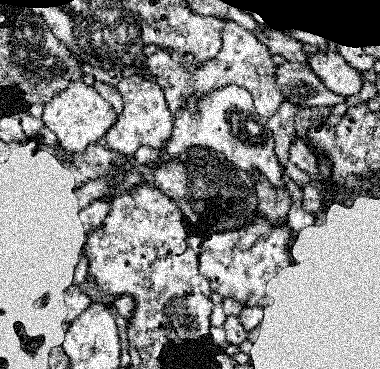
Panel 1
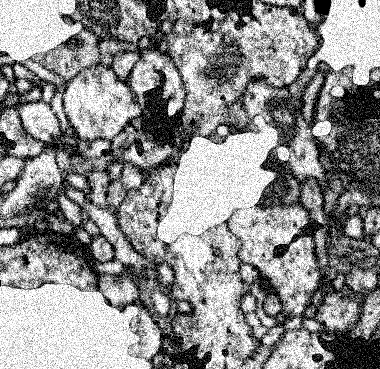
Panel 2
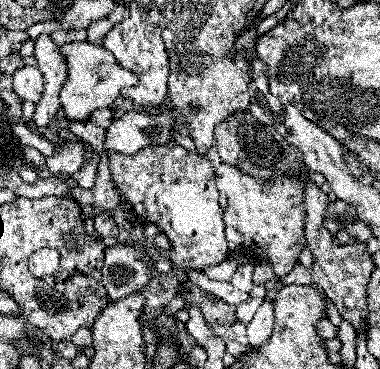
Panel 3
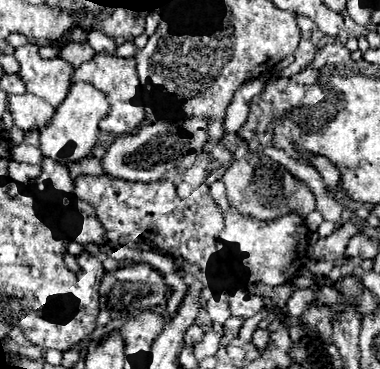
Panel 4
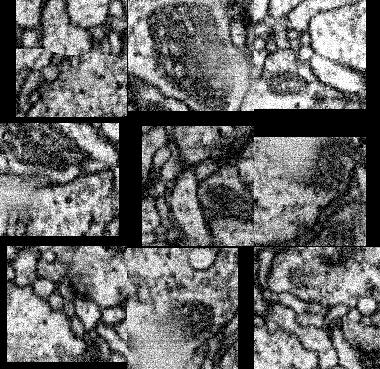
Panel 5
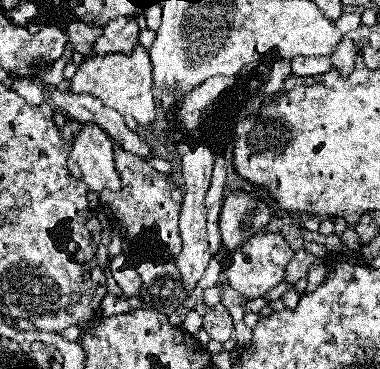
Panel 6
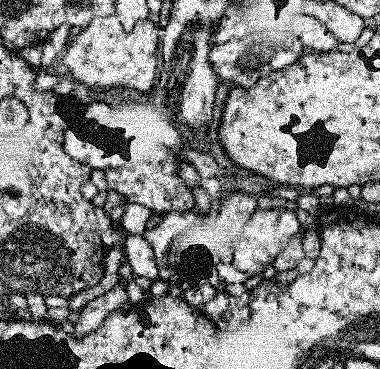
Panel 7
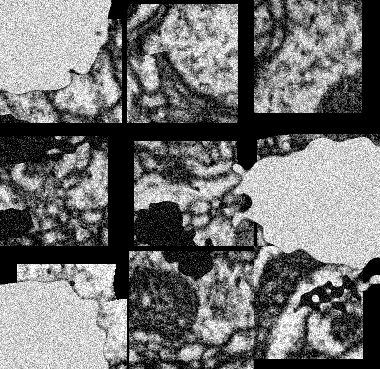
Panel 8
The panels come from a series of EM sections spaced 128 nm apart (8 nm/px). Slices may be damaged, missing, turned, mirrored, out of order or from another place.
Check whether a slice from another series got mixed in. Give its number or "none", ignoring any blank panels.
none

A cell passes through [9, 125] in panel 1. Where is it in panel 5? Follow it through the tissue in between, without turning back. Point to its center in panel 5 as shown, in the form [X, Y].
[88, 10]

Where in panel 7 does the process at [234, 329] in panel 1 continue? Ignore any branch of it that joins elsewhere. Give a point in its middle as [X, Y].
[216, 308]

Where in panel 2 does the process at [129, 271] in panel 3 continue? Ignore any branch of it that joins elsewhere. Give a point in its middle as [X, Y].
[122, 291]

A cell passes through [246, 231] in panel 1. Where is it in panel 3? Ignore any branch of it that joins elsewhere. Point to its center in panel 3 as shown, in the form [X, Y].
[271, 218]

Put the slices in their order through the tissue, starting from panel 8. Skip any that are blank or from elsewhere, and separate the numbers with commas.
8, 7, 6, 5, 4, 3, 2, 1

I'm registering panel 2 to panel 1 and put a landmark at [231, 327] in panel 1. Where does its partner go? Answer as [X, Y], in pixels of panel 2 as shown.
[267, 296]

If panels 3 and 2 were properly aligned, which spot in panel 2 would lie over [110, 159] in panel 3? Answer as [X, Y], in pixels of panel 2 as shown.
[119, 193]

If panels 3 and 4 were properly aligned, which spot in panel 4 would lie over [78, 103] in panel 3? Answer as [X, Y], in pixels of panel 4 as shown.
[56, 133]

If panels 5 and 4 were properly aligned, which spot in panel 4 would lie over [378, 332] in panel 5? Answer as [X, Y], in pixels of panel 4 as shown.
[4, 59]

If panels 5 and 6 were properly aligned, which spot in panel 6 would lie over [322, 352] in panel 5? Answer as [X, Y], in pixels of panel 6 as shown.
[71, 72]

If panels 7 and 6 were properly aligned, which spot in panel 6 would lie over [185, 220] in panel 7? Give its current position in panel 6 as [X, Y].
[182, 251]

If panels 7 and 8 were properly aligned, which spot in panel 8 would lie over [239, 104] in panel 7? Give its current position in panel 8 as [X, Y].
[188, 27]

